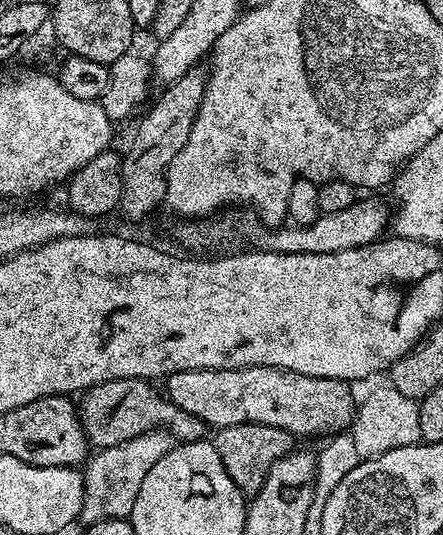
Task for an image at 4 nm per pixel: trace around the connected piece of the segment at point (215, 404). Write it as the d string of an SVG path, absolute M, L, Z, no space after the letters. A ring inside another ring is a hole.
M246 367L245 369L189 369L166 376L165 394L173 405L193 413L195 417L207 424L208 428L218 429L229 425L256 423L257 425L273 425L277 429L285 429L296 437L302 435L325 435L332 437L350 428L351 420L357 410L356 400L351 400L351 391L341 379L322 379L309 377L292 371L282 371L276 367Z

